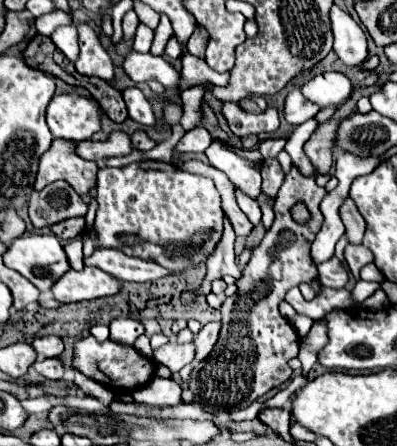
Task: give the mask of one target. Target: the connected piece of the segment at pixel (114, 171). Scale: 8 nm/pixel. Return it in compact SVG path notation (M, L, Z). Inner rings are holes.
M153 160L99 170L97 218L91 230L97 248L121 250L127 256L159 262L171 274L181 274L207 262L221 236L221 198L209 178Z

